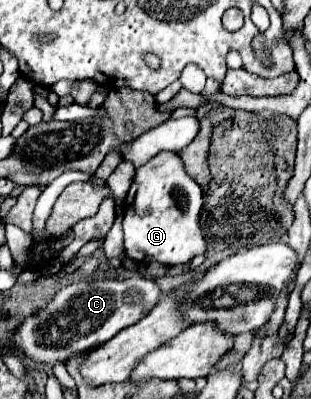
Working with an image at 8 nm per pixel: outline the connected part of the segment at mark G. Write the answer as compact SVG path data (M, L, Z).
M163 151L137 169L133 185L129 189L123 231L125 231L125 255L137 263L157 261L163 265L181 265L195 255L205 253L205 239L199 227L199 211L203 205L201 187L185 173L181 159Z

